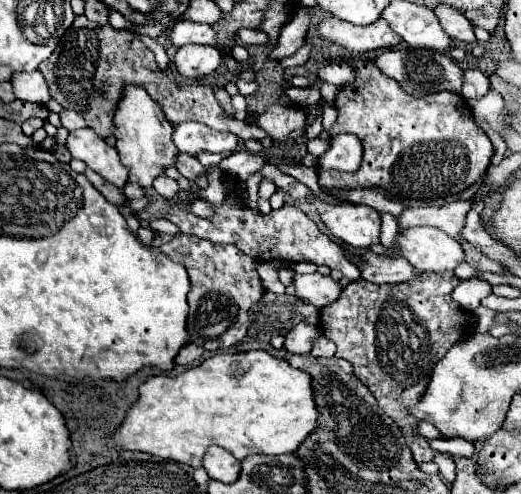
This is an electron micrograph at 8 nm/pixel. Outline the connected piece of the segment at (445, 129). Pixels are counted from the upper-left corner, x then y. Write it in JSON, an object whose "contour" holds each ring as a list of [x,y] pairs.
{"contour":[[[346,57],[344,59],[356,71],[352,83],[340,87],[336,97],[336,111],[338,117],[328,131],[330,137],[341,133],[352,133],[360,137],[364,157],[362,165],[356,173],[341,171],[324,171],[317,168],[318,181],[324,189],[356,189],[356,187],[382,187],[394,199],[436,199],[436,197],[454,197],[480,177],[486,175],[490,167],[490,159],[494,155],[492,141],[488,135],[474,123],[472,111],[468,103],[456,93],[434,93],[428,97],[412,97],[404,93],[396,81],[386,77],[372,61],[364,61],[360,57]]]}

